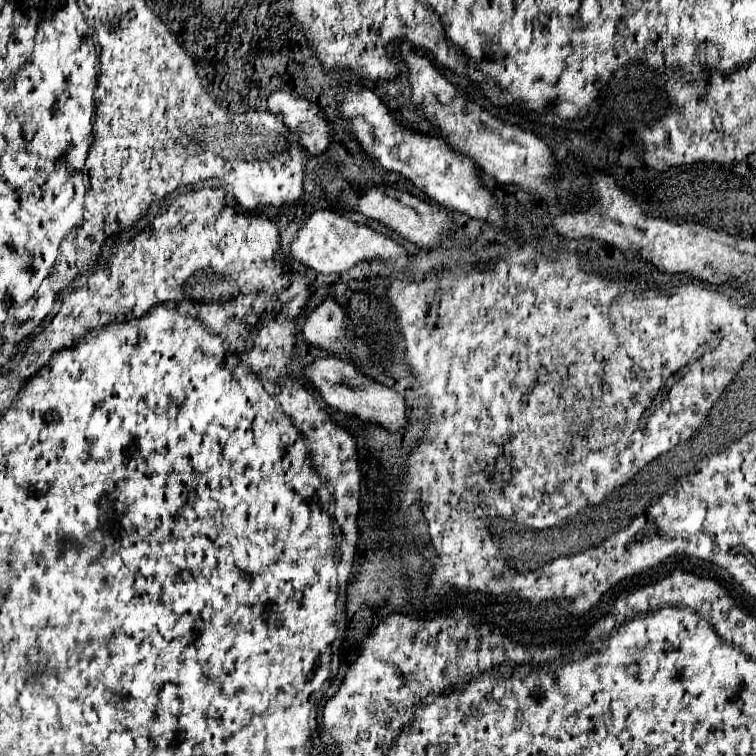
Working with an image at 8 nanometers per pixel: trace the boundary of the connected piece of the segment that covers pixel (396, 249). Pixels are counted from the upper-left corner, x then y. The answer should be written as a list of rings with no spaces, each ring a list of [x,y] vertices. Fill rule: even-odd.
[[[315,210],[305,220],[303,228],[299,228],[295,240],[291,242],[291,256],[315,270],[317,274],[345,274],[355,262],[383,258],[387,264],[395,268],[395,272],[407,270],[407,252],[395,244],[391,238],[371,230],[365,224],[353,222],[351,218],[335,212],[335,210]]]

